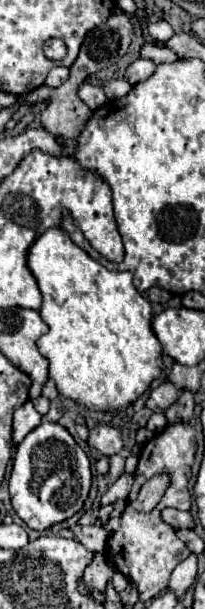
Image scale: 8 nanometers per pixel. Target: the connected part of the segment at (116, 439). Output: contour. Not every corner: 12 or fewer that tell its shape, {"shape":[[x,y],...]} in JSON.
{"shape":[[96,424],[88,444],[104,456],[122,450],[122,428]]}

